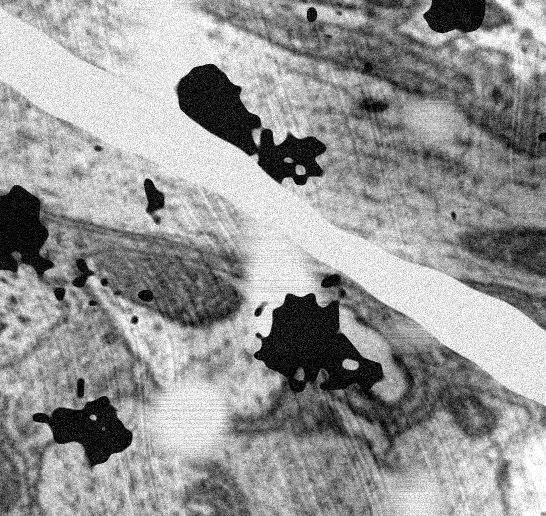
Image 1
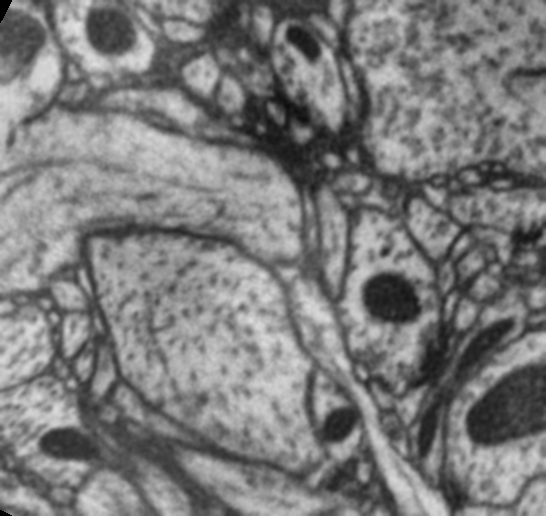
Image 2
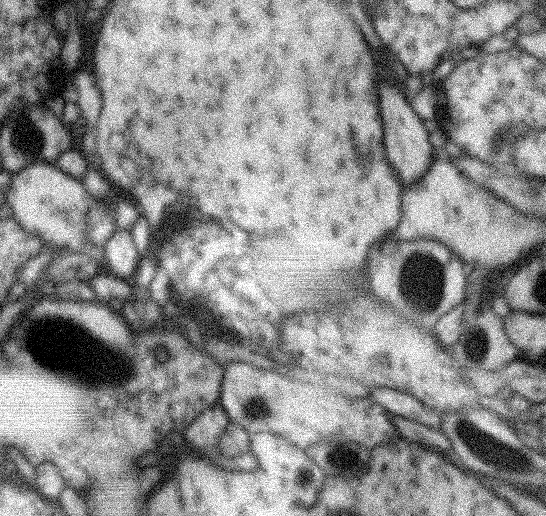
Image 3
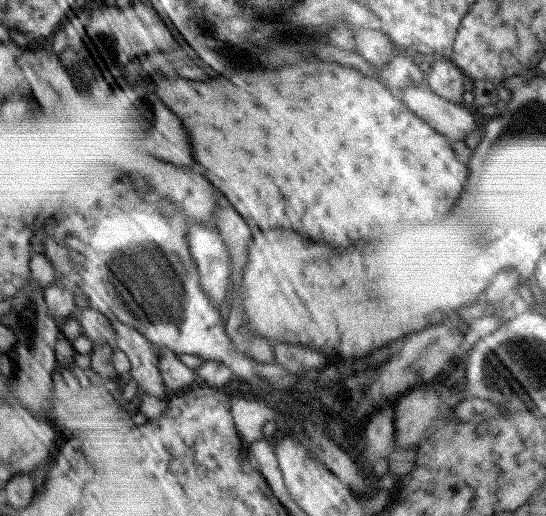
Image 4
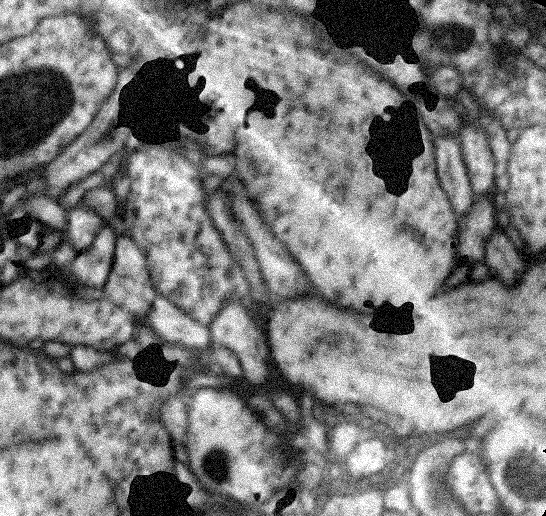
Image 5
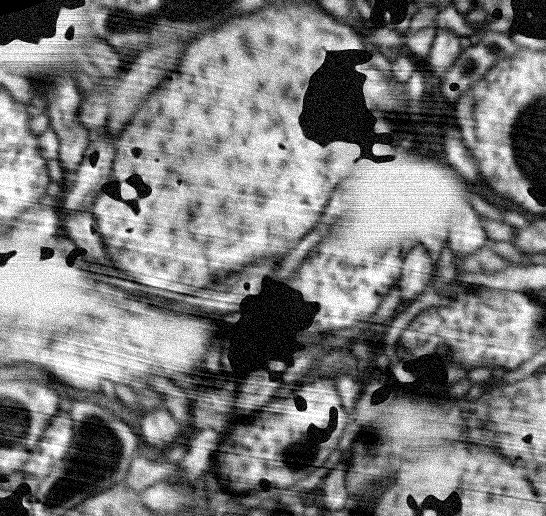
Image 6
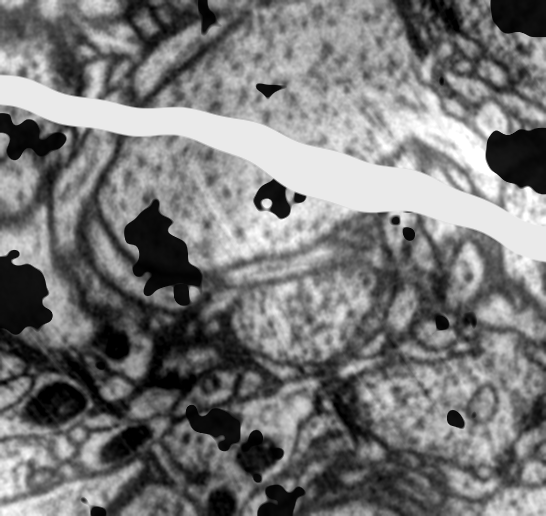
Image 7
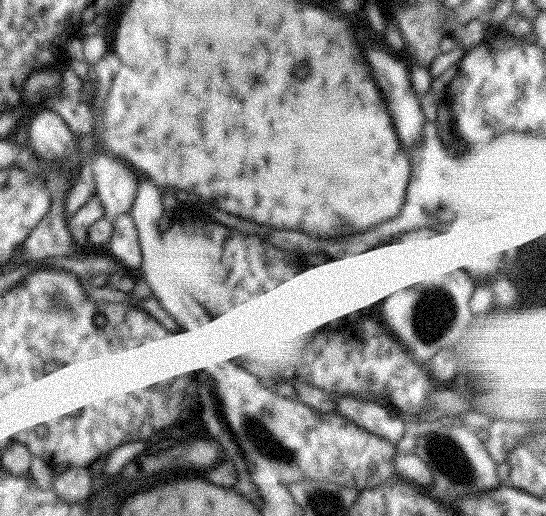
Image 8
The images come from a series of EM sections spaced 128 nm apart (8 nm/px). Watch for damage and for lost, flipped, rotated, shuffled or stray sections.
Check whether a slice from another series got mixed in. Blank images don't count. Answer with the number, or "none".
1

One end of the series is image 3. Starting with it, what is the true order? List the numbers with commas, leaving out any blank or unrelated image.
3, 8, 7, 6, 5, 2, 4

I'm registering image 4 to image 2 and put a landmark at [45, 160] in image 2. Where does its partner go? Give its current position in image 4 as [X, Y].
[510, 243]

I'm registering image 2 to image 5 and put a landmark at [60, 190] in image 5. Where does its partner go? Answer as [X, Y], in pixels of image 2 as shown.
[487, 321]

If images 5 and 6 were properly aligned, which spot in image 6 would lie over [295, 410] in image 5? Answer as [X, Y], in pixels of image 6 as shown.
[234, 402]

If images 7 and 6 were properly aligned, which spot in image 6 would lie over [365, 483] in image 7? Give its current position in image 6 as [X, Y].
[428, 422]

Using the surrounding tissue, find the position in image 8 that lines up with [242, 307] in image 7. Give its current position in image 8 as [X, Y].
[290, 270]

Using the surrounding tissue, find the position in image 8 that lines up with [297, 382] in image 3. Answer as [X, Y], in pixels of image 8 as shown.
[279, 400]

